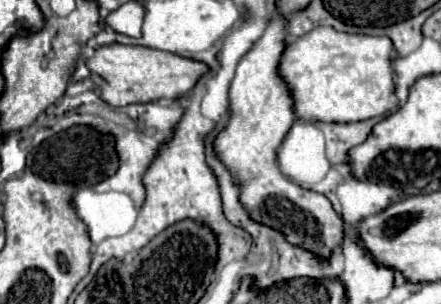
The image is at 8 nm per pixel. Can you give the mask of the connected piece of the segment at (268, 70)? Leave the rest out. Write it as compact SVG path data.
M272 20L262 38L240 60L228 92L230 118L226 128L214 138L214 152L232 172L232 176L236 176L236 182L240 184L240 202L252 220L276 228L290 244L328 260L332 250L344 240L346 222L340 214L336 214L324 194L290 182L276 164L280 140L284 140L294 122L292 96L278 74L278 62L284 50L284 34L284 22Z

